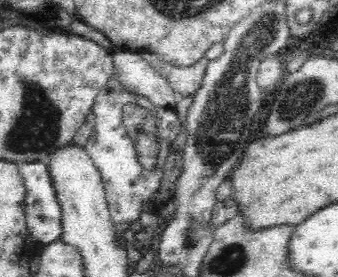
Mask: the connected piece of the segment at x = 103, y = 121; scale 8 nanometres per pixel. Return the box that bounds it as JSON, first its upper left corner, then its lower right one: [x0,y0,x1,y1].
[84,76,184,240]

